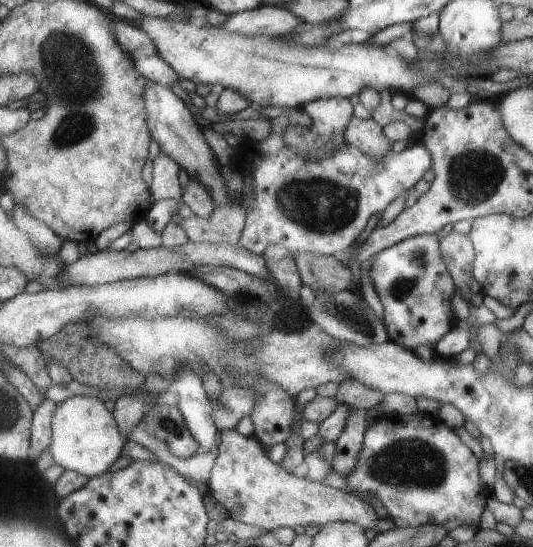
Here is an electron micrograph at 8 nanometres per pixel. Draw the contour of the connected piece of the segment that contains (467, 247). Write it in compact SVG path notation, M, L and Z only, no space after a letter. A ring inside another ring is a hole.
M451 231L440 239L440 251L447 270L461 295L471 299L475 253L469 235Z

